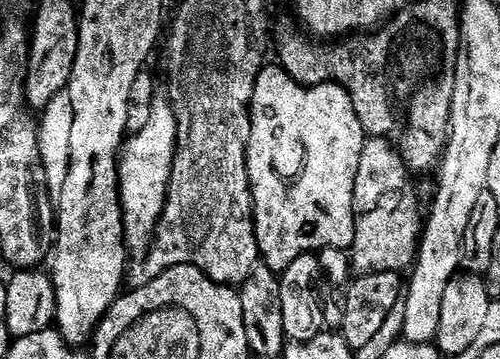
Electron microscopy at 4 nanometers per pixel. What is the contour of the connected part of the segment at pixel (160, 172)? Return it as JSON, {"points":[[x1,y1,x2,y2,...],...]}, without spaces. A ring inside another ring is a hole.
{"points":[[159,103,156,104,149,123,145,123,141,131,124,140,119,155,119,202,123,208,123,240,126,241,128,250,146,251,151,247,155,229,159,226,163,209,167,205,167,192,175,162,175,148,179,146,179,134,179,121,175,118,174,108,170,104]]}

